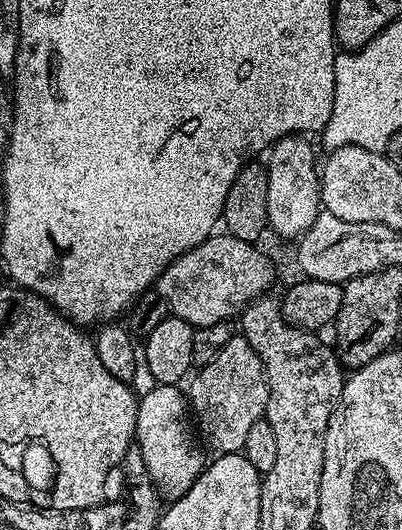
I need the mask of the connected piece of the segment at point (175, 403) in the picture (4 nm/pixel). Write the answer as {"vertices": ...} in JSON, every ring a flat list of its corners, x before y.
{"vertices":[[159,383,152,393,139,398,136,445,142,450,142,464,146,467,150,482,154,484,159,496,166,498,167,495,167,500,173,501,188,493,188,489,192,489,204,469,204,458,202,459,202,451,197,442,199,440,192,426,188,395,181,386]]}

